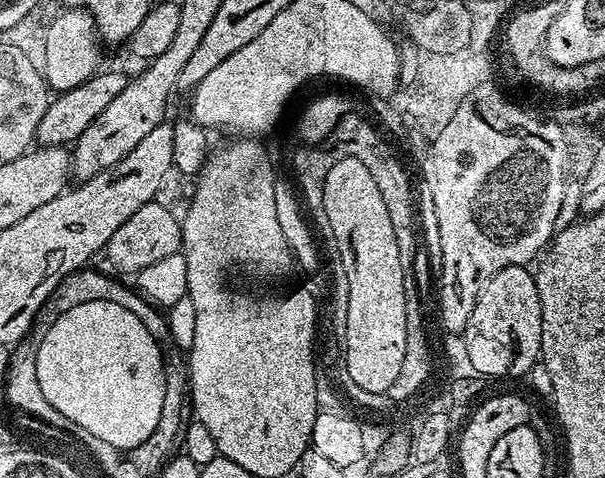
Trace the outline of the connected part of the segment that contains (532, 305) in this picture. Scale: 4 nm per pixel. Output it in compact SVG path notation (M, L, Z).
M525 265L505 267L482 288L462 333L468 344L467 363L477 375L527 375L542 349L542 307L535 275Z

